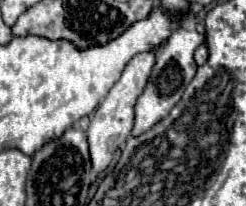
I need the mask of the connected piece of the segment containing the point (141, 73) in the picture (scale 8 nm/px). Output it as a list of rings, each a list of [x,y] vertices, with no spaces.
[[[155,50],[133,56],[129,60],[129,64],[125,66],[121,78],[113,84],[113,88],[109,90],[105,100],[93,112],[91,124],[87,128],[87,138],[89,138],[89,152],[91,152],[93,170],[97,174],[103,174],[109,168],[113,154],[119,150],[121,142],[125,142],[127,136],[131,134],[131,128],[133,128],[133,106],[135,106],[137,98],[141,96],[141,92],[145,88],[145,82],[149,80],[153,64],[155,64]]]

